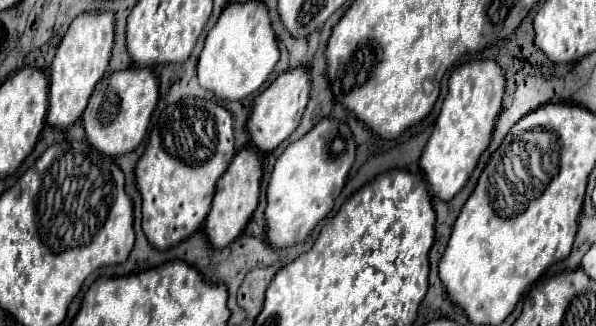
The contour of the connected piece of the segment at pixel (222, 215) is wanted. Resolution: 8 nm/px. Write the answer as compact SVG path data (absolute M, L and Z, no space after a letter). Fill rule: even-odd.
M245 147L233 157L229 169L223 173L223 177L217 183L217 193L215 193L215 199L211 205L211 213L205 219L205 233L213 247L217 247L217 249L227 247L245 229L247 221L251 219L251 215L259 203L261 175L263 175L263 163L261 163L257 149Z

